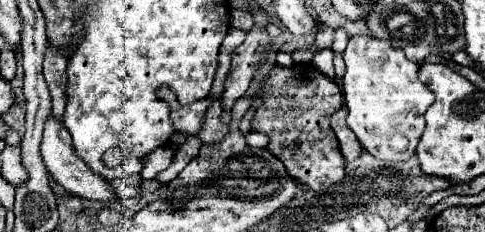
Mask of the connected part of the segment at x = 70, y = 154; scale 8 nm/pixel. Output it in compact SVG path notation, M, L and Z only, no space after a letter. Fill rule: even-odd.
M47 116L45 120L45 130L43 130L43 142L41 142L41 156L43 156L43 162L49 170L49 174L55 178L57 184L61 184L69 194L73 196L81 196L81 198L89 198L89 200L113 200L117 198L109 186L107 186L107 180L103 180L101 176L97 176L75 152L73 148L73 142L71 142L71 134L69 130L63 126L63 122L59 118L53 116Z

